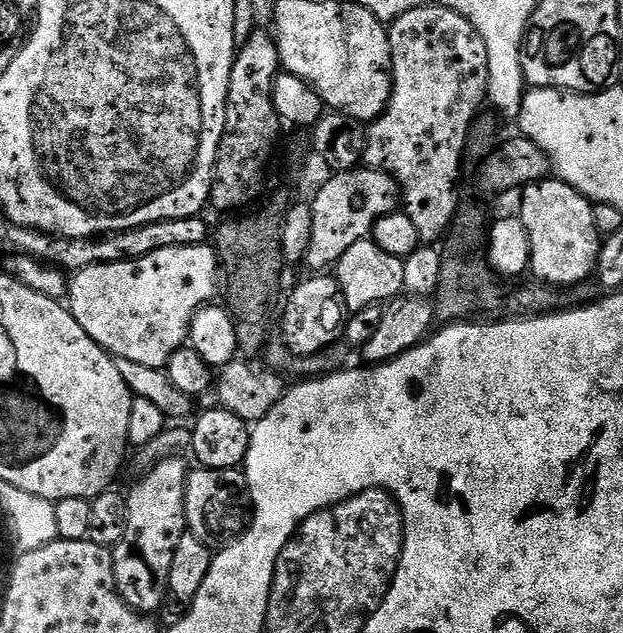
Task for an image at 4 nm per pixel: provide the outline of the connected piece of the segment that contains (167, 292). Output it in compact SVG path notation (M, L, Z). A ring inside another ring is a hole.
M211 245L166 247L132 261L75 271L68 283L66 305L74 320L113 358L163 371L170 356L188 342L193 316L215 299L219 282L222 267Z

